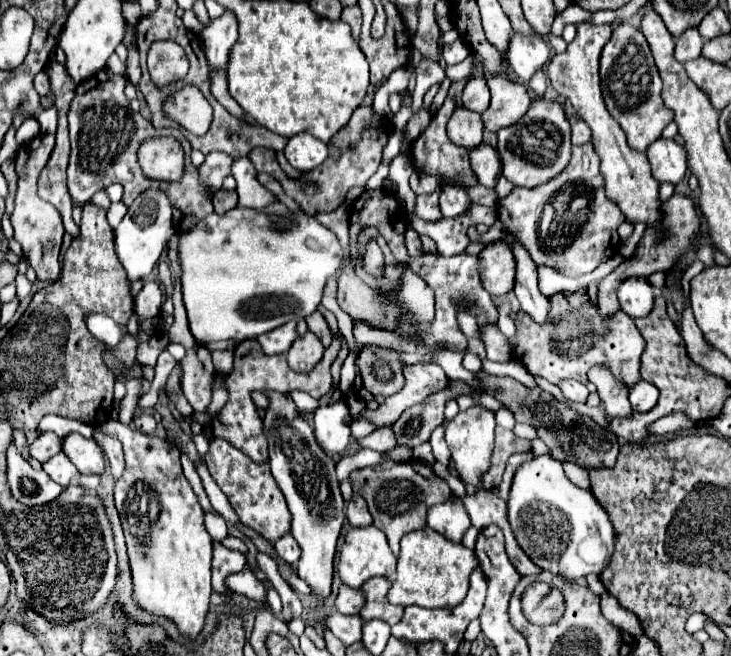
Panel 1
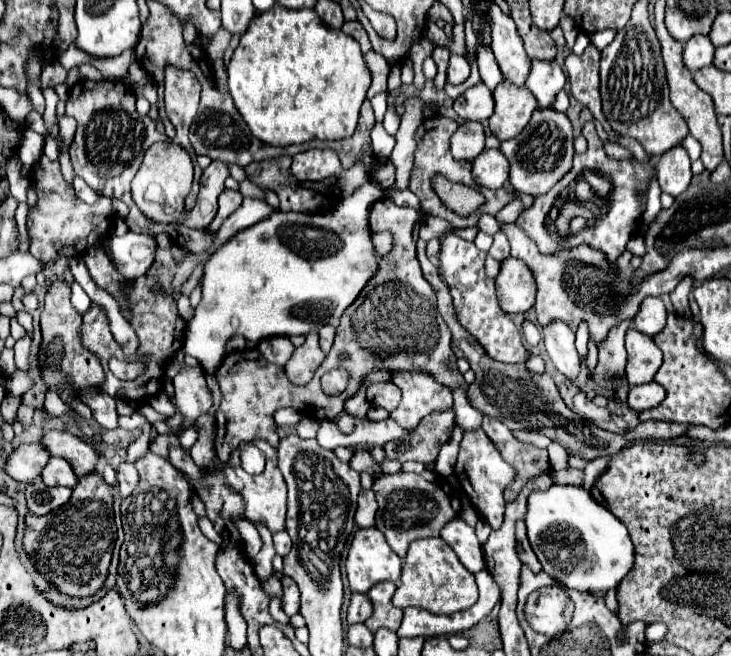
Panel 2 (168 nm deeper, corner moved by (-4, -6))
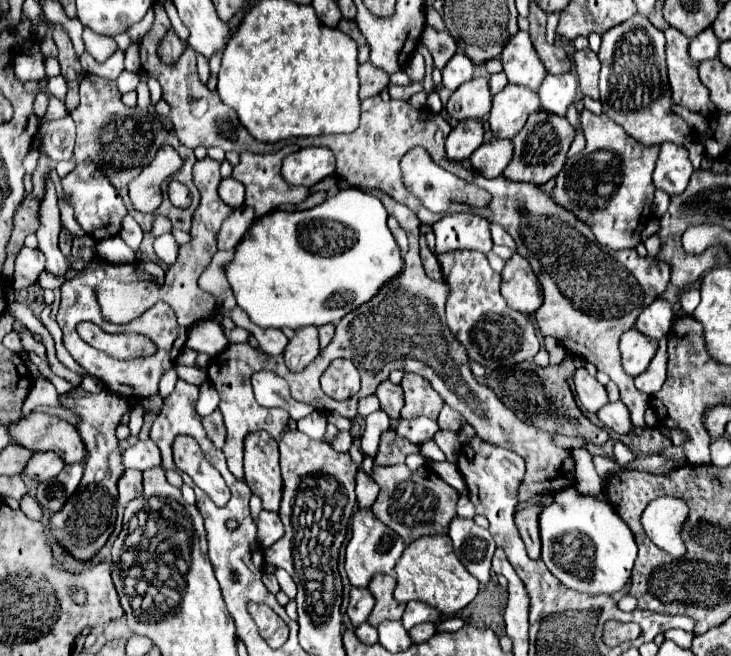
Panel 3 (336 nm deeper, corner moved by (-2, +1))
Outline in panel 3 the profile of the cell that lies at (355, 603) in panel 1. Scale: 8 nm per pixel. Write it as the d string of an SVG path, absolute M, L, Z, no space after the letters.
M352 588L350 592L350 604L348 604L348 618L352 620L352 624L362 624L366 622L368 614L374 608L374 600L372 600L372 592L368 588Z

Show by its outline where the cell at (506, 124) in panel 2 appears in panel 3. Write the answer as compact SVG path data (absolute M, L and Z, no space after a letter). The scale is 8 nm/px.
M508 84L504 90L494 94L490 128L496 138L512 138L526 124L526 118L540 110L538 94L530 88Z

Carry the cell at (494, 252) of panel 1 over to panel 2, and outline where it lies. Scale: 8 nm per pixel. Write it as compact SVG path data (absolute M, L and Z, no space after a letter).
M508 257L502 261L500 275L496 277L498 301L506 313L526 313L534 307L536 287L532 271L520 259Z

